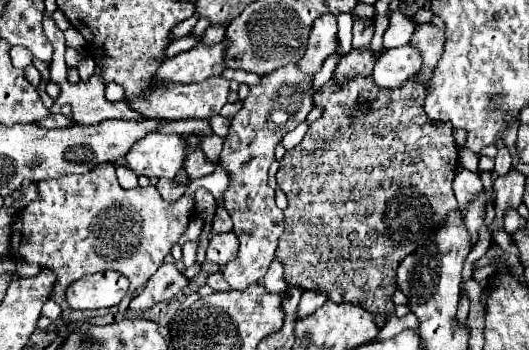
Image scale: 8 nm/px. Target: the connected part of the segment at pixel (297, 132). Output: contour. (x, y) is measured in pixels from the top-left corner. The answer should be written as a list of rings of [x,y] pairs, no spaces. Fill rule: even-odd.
[[[304,121],[300,123],[294,130],[285,135],[285,137],[282,140],[282,144],[286,151],[295,148],[298,144],[300,144],[308,128],[309,124],[307,124],[306,121]]]

